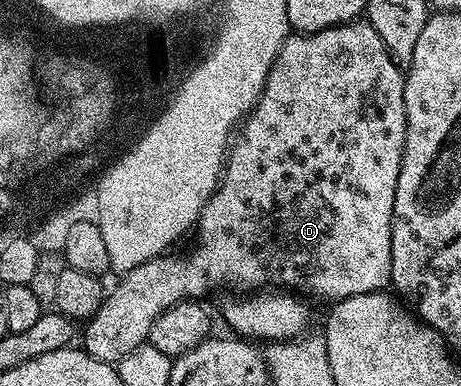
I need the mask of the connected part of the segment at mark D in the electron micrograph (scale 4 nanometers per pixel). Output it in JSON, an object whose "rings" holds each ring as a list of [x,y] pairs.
{"rings":[[[356,19],[347,22],[345,25],[334,25],[333,27],[322,29],[316,33],[301,33],[298,35],[288,36],[287,40],[283,42],[282,47],[279,48],[279,53],[275,57],[275,62],[269,71],[267,82],[263,88],[263,93],[259,97],[259,102],[257,102],[254,109],[247,114],[245,120],[242,122],[241,128],[238,130],[237,136],[234,138],[233,144],[230,146],[227,160],[223,166],[223,175],[218,187],[215,189],[215,194],[208,199],[205,203],[205,207],[201,211],[201,215],[199,216],[197,222],[197,230],[199,229],[199,245],[193,246],[188,253],[177,254],[176,257],[171,257],[172,255],[160,255],[158,257],[154,257],[153,259],[149,259],[140,265],[132,264],[130,268],[128,268],[131,270],[129,270],[128,273],[125,274],[124,277],[112,287],[112,289],[110,286],[109,292],[106,296],[104,296],[103,302],[101,303],[101,307],[86,322],[85,328],[87,328],[87,330],[85,330],[84,333],[82,330],[81,333],[82,348],[86,349],[89,355],[93,355],[93,359],[101,359],[102,361],[118,363],[125,355],[129,355],[129,351],[133,351],[139,345],[144,344],[148,338],[150,338],[153,323],[166,309],[176,305],[177,303],[181,303],[185,299],[203,299],[203,296],[205,296],[206,293],[211,293],[214,289],[231,289],[227,291],[234,291],[239,295],[247,295],[252,291],[263,291],[268,287],[278,287],[280,290],[294,291],[296,294],[306,295],[308,298],[324,297],[324,299],[327,300],[327,303],[344,301],[346,297],[361,295],[362,293],[378,293],[386,290],[388,286],[391,285],[391,216],[393,215],[393,199],[395,198],[395,192],[397,191],[397,175],[401,171],[403,144],[405,143],[405,131],[407,130],[407,120],[405,119],[405,95],[403,94],[404,80],[404,70],[400,69],[399,66],[396,65],[394,59],[388,55],[387,48],[381,39],[381,35],[377,35],[377,31],[366,20]]]}

